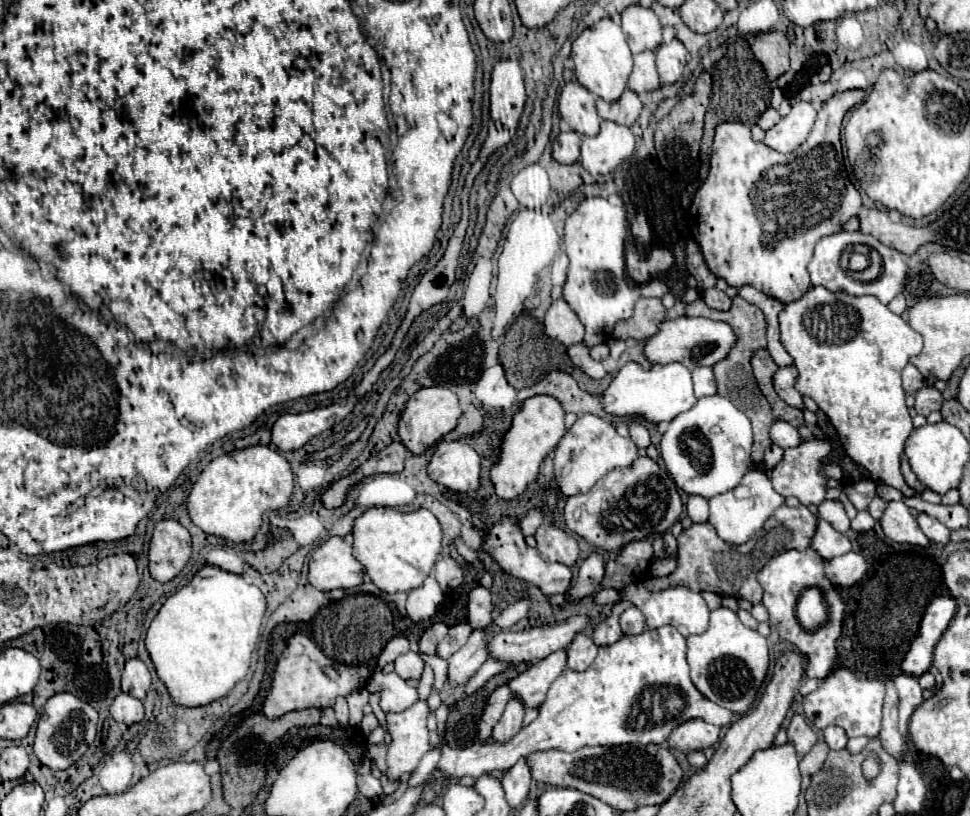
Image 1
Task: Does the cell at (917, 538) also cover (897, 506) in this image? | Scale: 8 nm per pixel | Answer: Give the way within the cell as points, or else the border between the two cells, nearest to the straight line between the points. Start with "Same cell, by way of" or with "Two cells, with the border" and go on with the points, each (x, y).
Same cell, by way of (904, 523)

